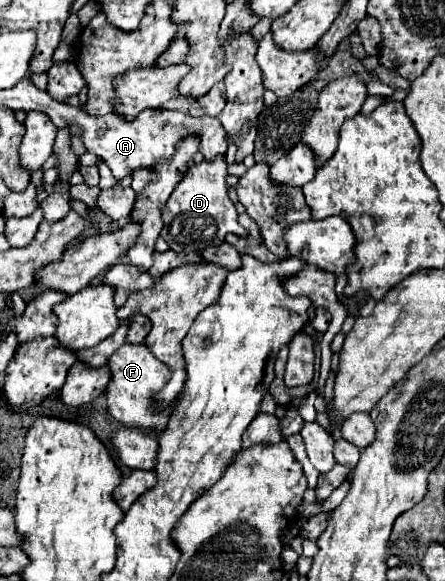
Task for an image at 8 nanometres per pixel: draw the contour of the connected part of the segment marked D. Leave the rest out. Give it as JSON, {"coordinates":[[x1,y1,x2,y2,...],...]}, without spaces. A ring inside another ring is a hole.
{"coordinates":[[214,159,214,161,202,161,200,165,190,165,184,171,182,181,176,185,170,199,162,205,162,239,170,245,176,253,192,253,202,251,206,247,218,247,224,243,224,237,228,233,234,233,238,237,248,237,248,231,238,225,238,213,234,203,228,199,228,187,226,187,226,161]]}

